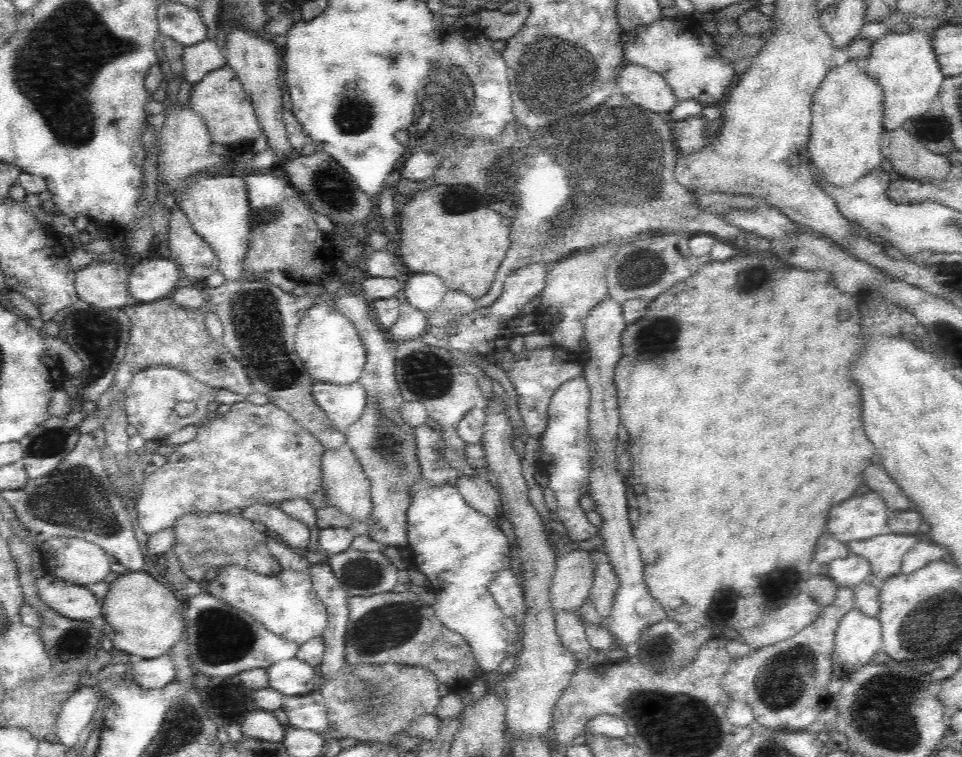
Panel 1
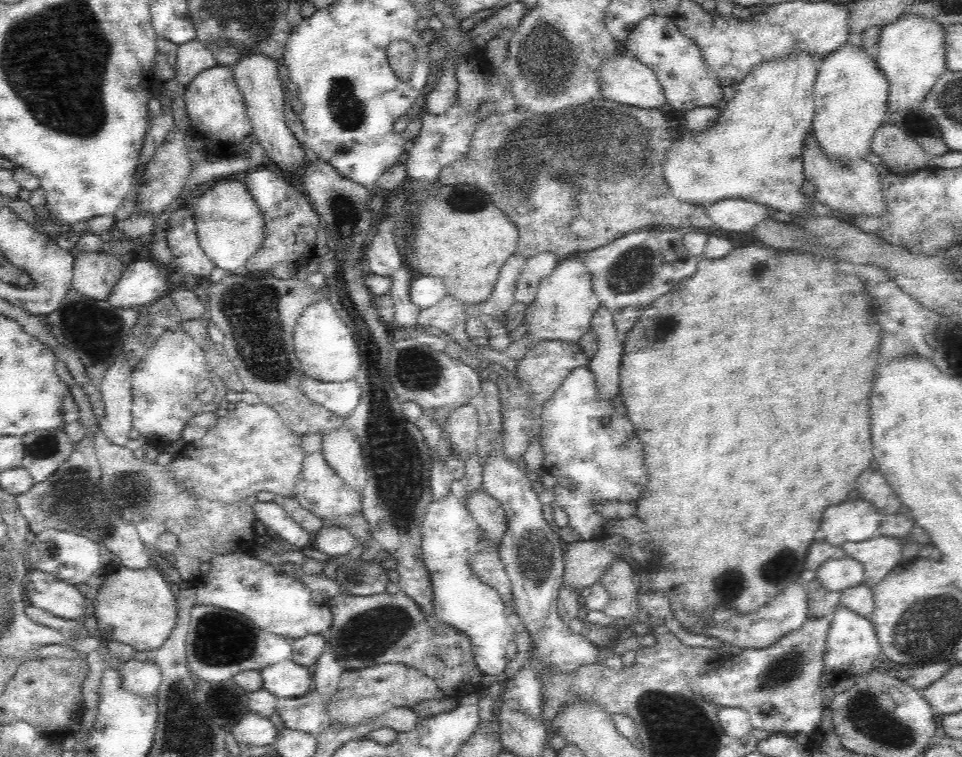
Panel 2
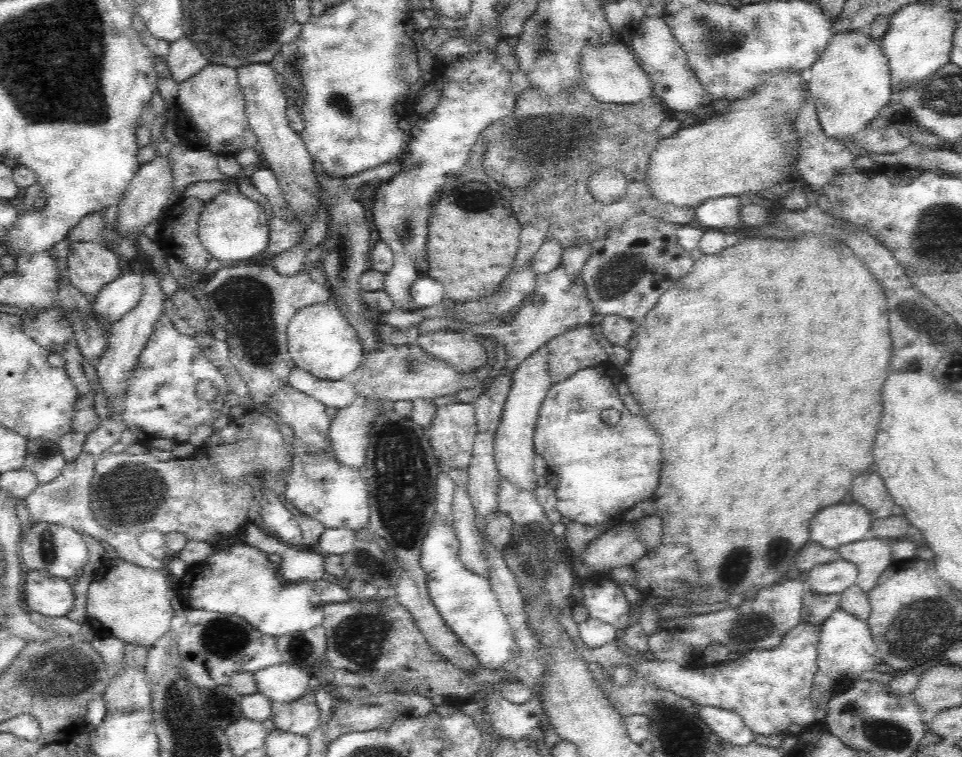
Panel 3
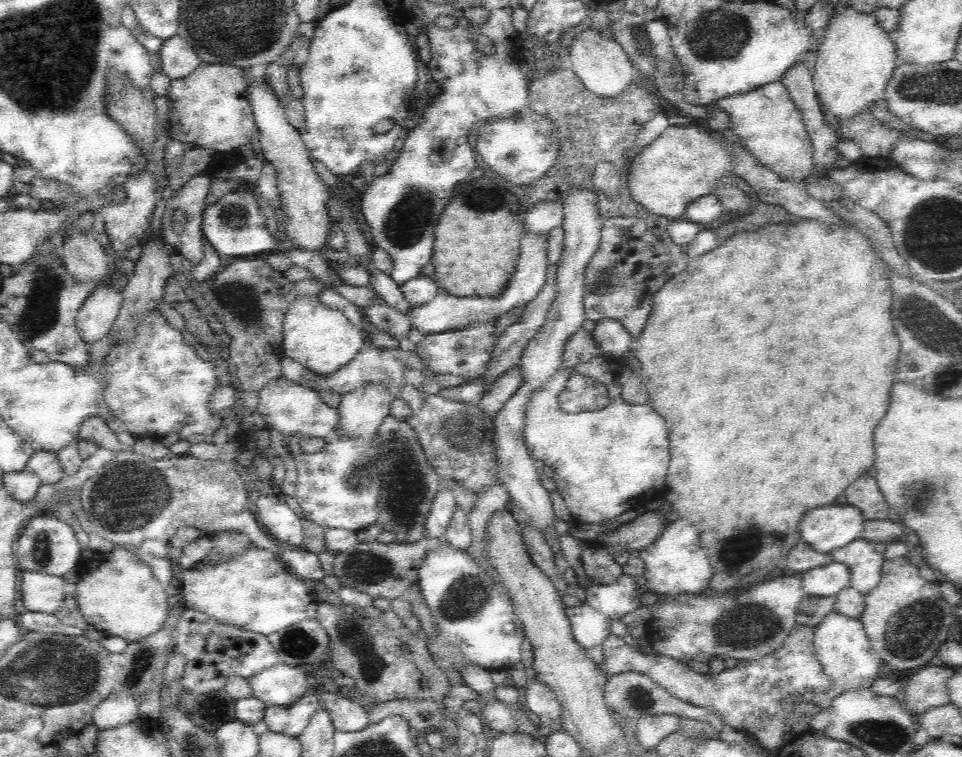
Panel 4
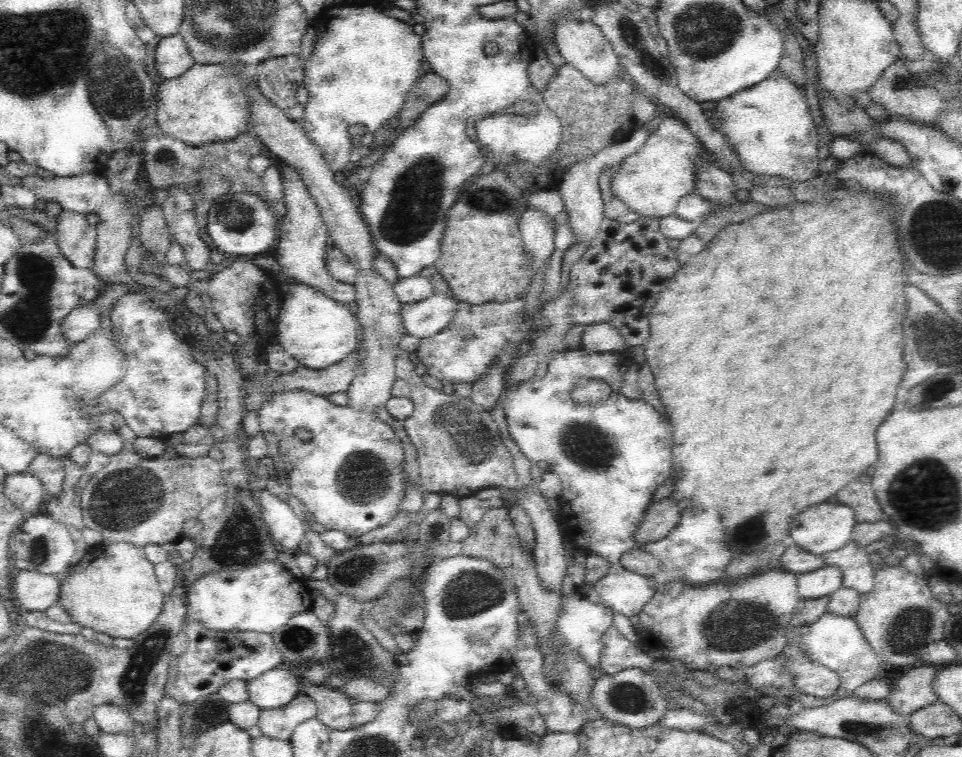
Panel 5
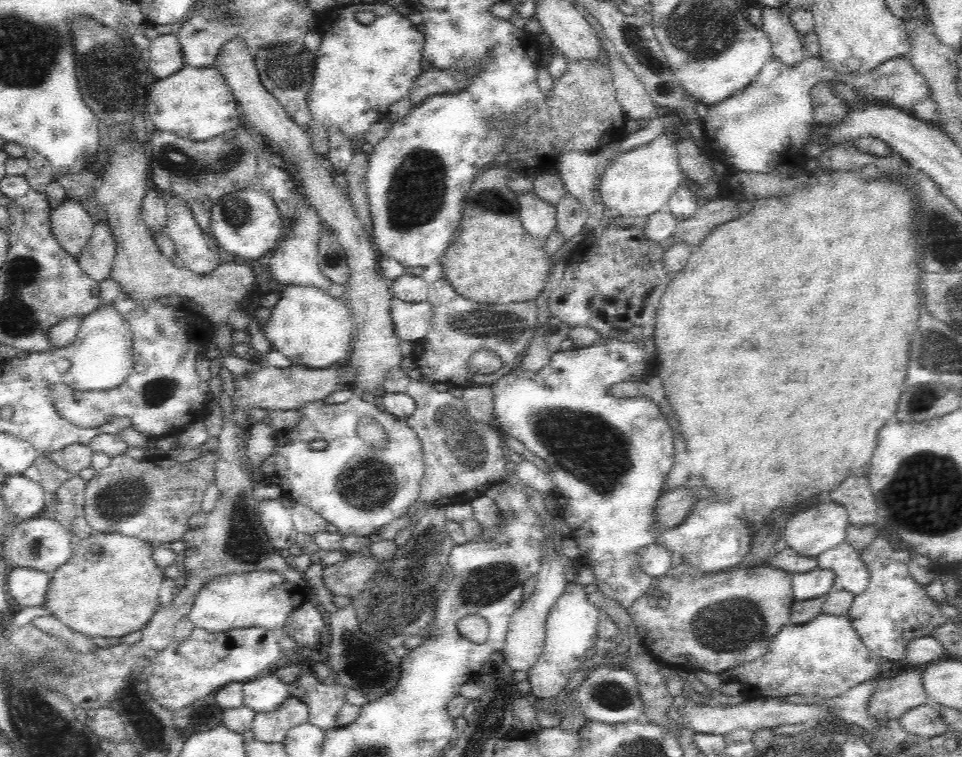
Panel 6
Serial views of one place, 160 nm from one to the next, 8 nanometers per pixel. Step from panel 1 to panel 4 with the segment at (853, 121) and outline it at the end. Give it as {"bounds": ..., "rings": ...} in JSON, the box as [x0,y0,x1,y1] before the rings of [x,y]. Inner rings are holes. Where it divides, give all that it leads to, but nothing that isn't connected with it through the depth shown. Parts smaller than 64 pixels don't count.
{"bounds":[813,6,898,119],"rings":[[[851,6],[836,8],[817,50],[813,87],[818,102],[836,119],[860,114],[876,100],[884,99],[886,84],[898,62],[893,35],[886,32],[872,13],[858,12]]]}

